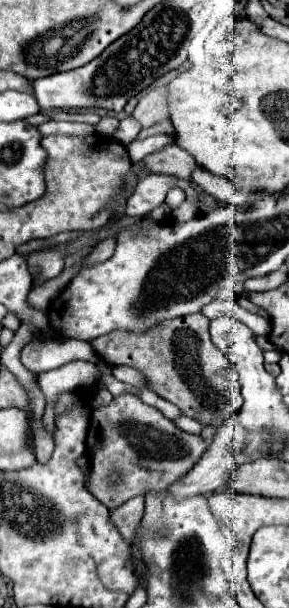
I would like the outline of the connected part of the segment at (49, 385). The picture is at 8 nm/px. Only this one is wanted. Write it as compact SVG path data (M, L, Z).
M71 362L57 370L49 370L47 374L39 374L39 386L45 394L45 412L43 422L53 437L55 429L55 398L61 392L75 390L77 386L91 386L99 380L99 370L89 362Z

